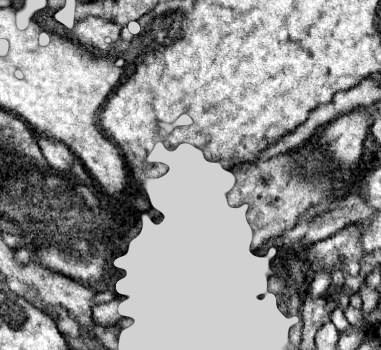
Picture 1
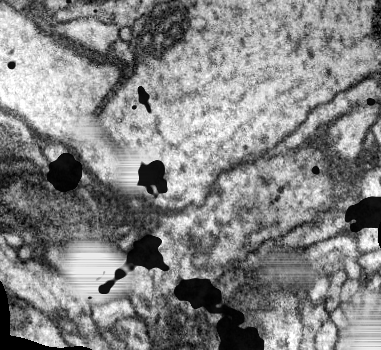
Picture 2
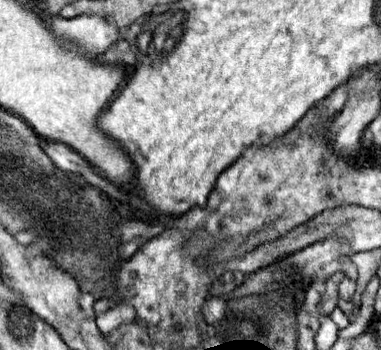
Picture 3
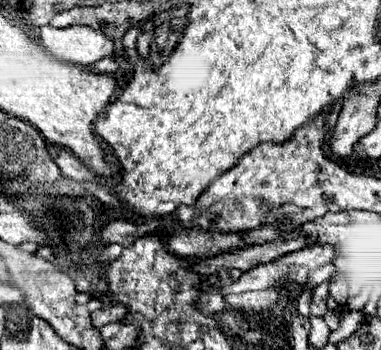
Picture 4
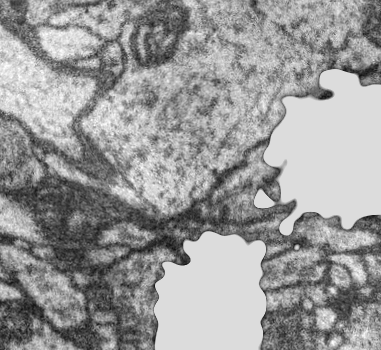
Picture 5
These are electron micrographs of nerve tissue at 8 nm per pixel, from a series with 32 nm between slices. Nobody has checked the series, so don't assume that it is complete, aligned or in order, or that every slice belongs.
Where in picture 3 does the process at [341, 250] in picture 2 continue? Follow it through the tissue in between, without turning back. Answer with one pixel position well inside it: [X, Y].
[317, 263]

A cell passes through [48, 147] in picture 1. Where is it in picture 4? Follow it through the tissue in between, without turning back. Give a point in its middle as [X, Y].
[69, 165]

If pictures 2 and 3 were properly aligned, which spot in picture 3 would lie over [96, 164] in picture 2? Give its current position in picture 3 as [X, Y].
[105, 164]

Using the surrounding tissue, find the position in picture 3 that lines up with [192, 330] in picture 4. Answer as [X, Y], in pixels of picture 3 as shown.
[193, 337]

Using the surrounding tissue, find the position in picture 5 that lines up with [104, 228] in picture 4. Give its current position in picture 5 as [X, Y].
[110, 229]

